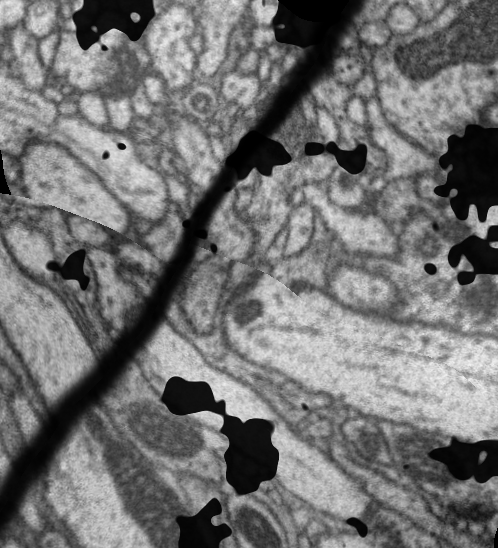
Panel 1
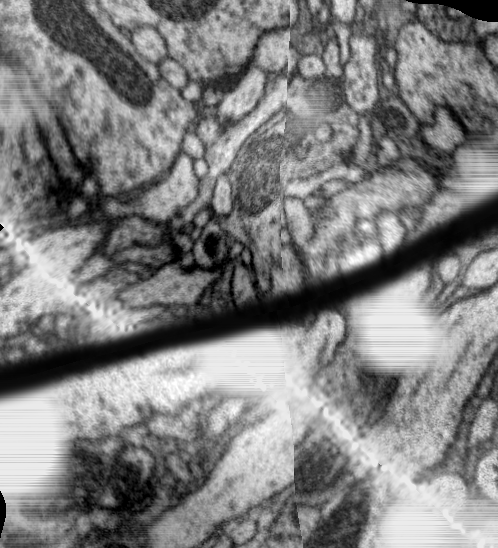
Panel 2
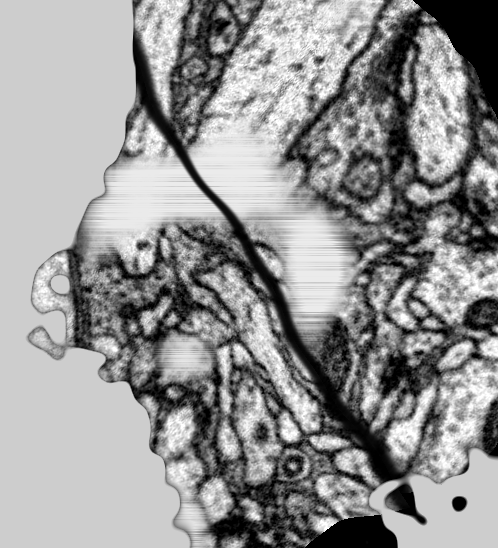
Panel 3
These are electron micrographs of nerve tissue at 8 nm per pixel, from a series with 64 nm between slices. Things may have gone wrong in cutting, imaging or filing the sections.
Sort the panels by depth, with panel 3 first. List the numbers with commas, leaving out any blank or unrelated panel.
3, 1, 2

